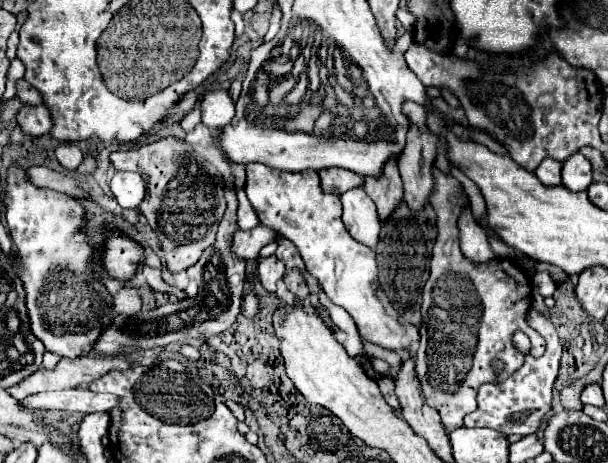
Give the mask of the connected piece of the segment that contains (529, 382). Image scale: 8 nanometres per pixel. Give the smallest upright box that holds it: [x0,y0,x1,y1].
[464,309,562,437]

